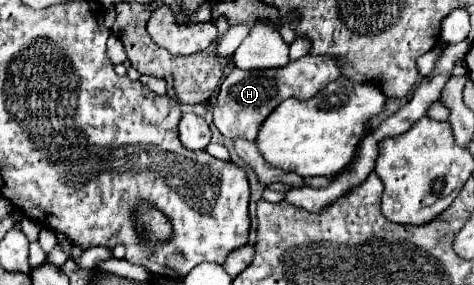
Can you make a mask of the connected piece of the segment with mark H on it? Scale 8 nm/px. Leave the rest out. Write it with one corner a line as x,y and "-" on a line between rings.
310,54
296,62
288,62
282,68
270,68
260,72
240,72
240,68
234,68
222,82
218,102
214,108
214,126
222,132
222,136
230,140
244,138
254,142
258,138
262,122
280,102
284,102
286,98
306,100
314,96
318,90
322,90
328,82
336,80
338,76
340,68
334,58
310,56

